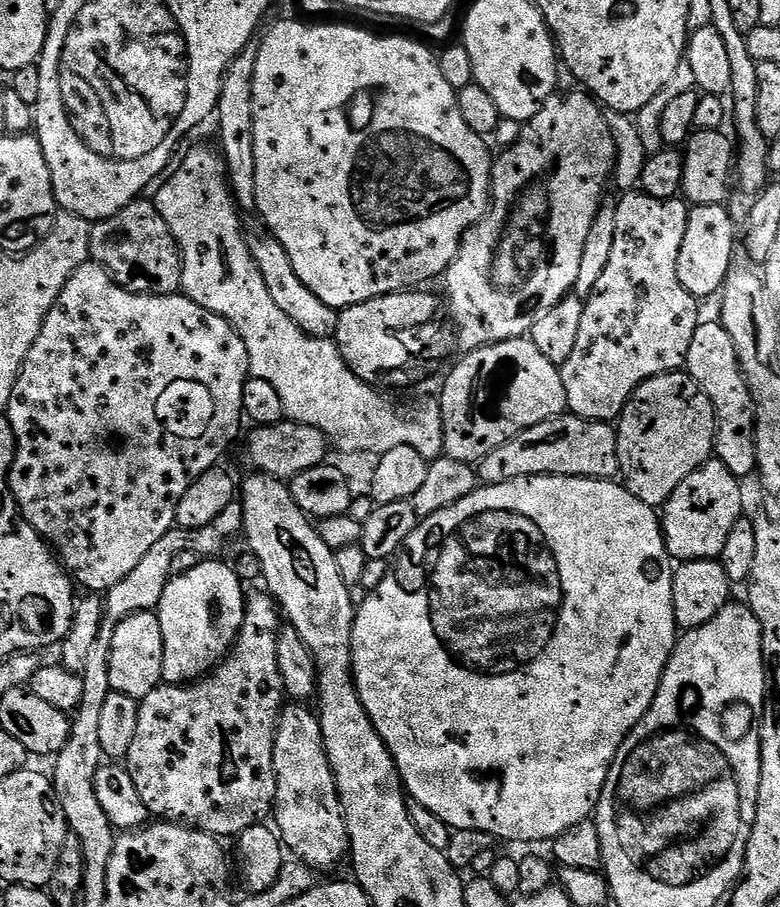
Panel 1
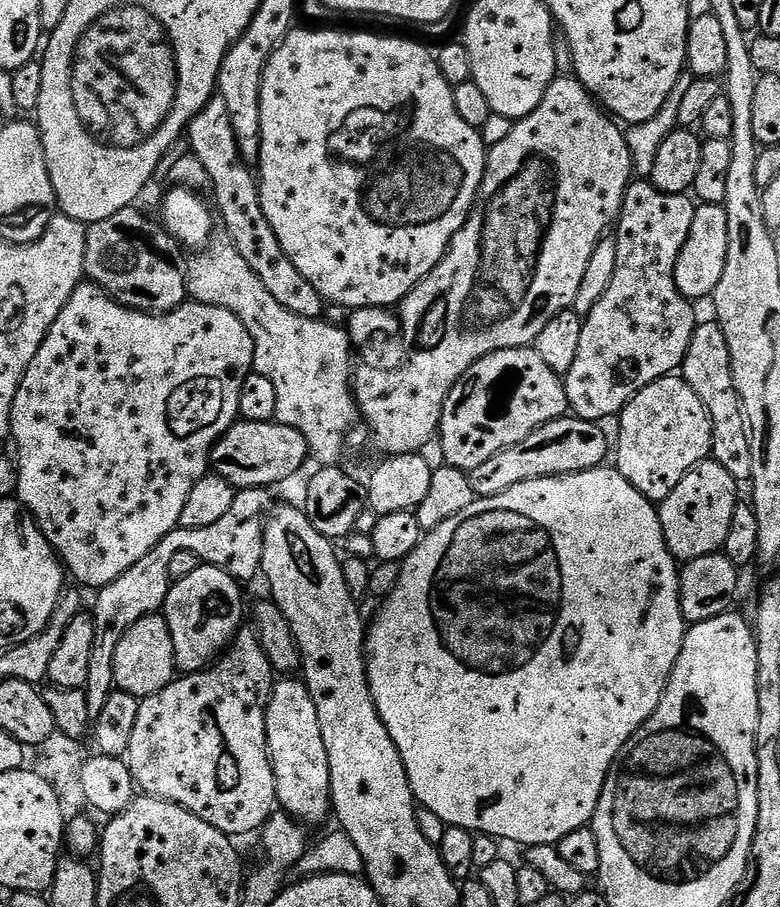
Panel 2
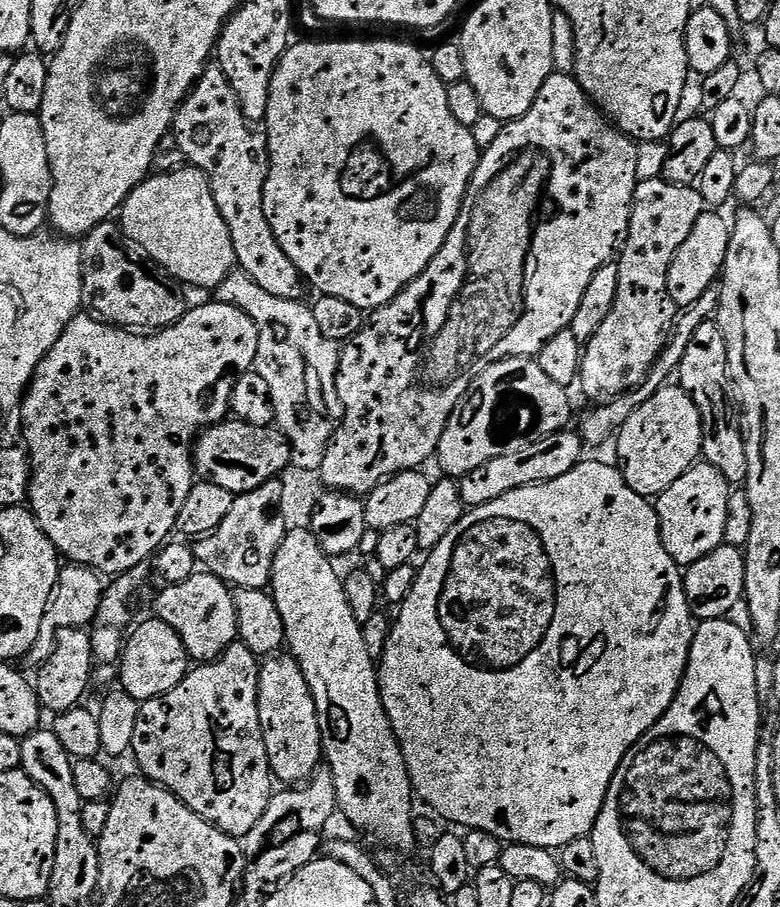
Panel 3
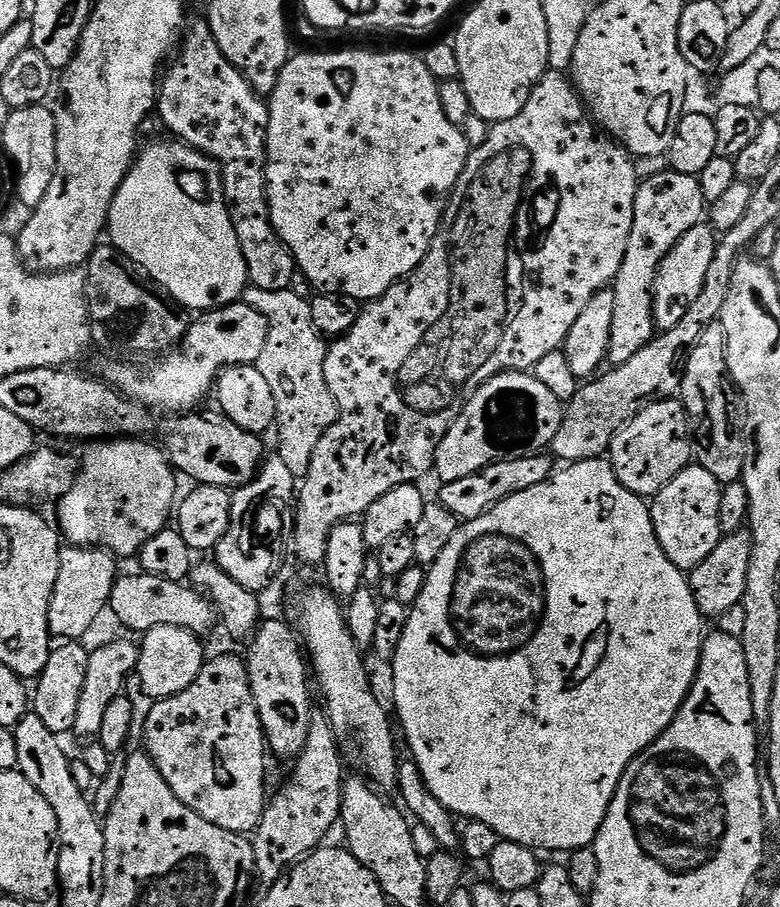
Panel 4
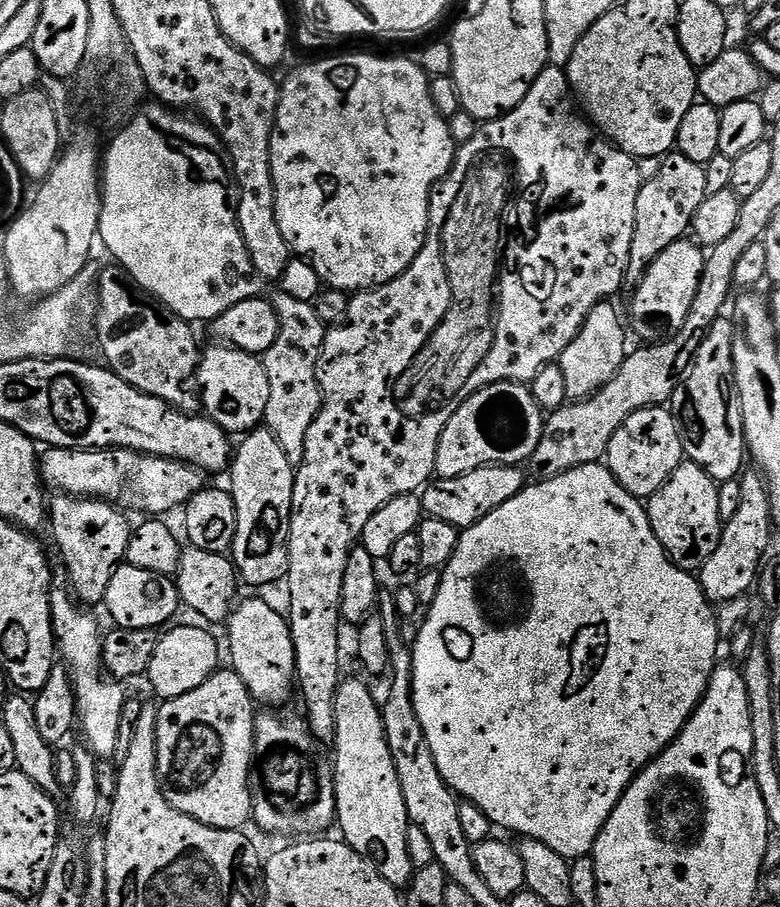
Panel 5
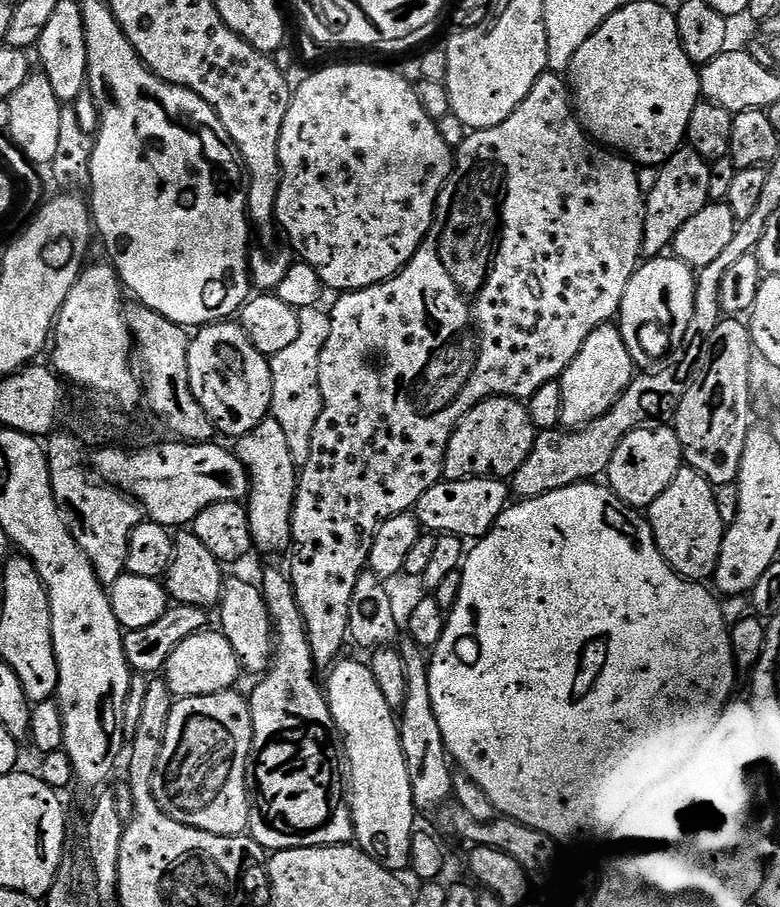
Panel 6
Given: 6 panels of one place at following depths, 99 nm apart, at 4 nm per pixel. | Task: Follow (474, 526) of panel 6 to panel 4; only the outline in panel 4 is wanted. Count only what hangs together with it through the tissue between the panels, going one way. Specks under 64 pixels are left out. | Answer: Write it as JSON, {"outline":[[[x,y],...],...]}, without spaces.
{"outline":[[[548,454],[494,462],[466,478],[458,478],[458,482],[443,485],[439,489],[441,492],[438,503],[446,510],[450,510],[450,514],[454,514],[461,522],[473,520],[498,506],[498,502],[510,498],[510,494],[530,490],[530,486],[538,486],[543,480],[549,479],[554,472],[552,464],[554,465],[553,457]]]}

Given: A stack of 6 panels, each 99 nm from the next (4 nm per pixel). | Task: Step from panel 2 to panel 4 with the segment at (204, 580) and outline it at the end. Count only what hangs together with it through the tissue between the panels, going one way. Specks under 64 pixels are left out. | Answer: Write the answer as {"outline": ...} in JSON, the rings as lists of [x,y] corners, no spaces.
{"outline":[[[121,575],[114,586],[110,601],[110,612],[113,612],[130,631],[143,634],[154,626],[178,626],[197,634],[205,634],[204,632],[211,630],[212,623],[217,623],[218,613],[213,608],[212,601],[195,588],[166,578],[139,575]]]}

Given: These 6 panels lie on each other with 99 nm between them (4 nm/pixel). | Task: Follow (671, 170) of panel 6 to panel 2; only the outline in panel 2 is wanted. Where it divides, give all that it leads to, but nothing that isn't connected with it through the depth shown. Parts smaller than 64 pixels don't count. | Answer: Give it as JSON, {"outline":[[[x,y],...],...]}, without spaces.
{"outline":[[[650,182],[629,184],[620,207],[620,219],[614,225],[614,243],[618,250],[614,276],[610,278],[610,286],[606,286],[606,294],[598,298],[598,306],[583,317],[582,338],[578,341],[574,366],[570,366],[567,376],[563,377],[571,415],[593,422],[619,417],[620,411],[642,389],[650,386],[650,382],[673,375],[683,365],[698,317],[692,313],[693,305],[678,290],[676,263],[682,246],[686,246],[697,207],[691,195],[666,194]]]}

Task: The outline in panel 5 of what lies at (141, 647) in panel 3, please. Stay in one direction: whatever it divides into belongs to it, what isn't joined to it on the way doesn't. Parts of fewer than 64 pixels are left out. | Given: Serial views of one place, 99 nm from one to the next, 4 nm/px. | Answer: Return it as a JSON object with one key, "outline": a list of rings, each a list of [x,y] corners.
{"outline":[[[169,627],[156,641],[154,658],[150,658],[150,666],[146,680],[152,683],[154,691],[160,695],[161,701],[173,700],[182,694],[190,694],[190,690],[198,690],[202,682],[210,679],[221,667],[222,648],[204,628],[172,628]]]}

